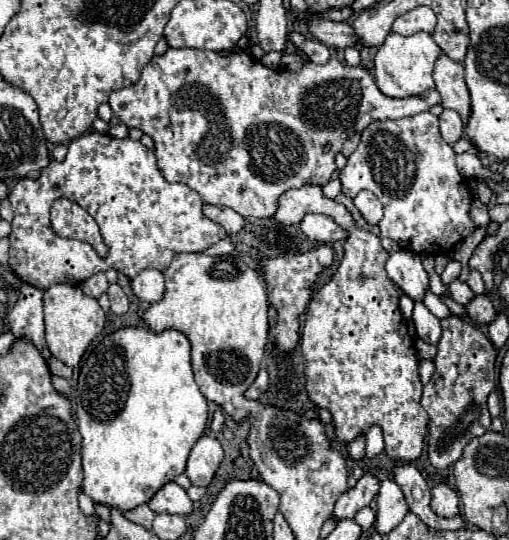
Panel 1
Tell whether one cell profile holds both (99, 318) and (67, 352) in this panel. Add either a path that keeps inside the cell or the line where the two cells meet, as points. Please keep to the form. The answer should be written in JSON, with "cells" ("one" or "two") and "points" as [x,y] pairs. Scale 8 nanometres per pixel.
{"cells":"one","points":[[97,330],[74,352]]}

